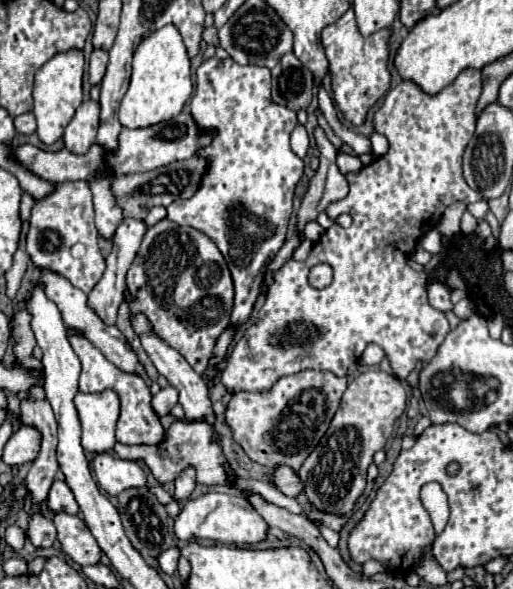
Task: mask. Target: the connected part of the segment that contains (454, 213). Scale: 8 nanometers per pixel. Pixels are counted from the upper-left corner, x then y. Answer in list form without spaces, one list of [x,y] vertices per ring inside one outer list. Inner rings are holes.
[[[453,203],[447,207],[447,211],[443,213],[437,229],[445,235],[445,237],[453,237],[459,233],[459,221],[461,221],[461,215],[467,211],[467,205],[465,203]]]

